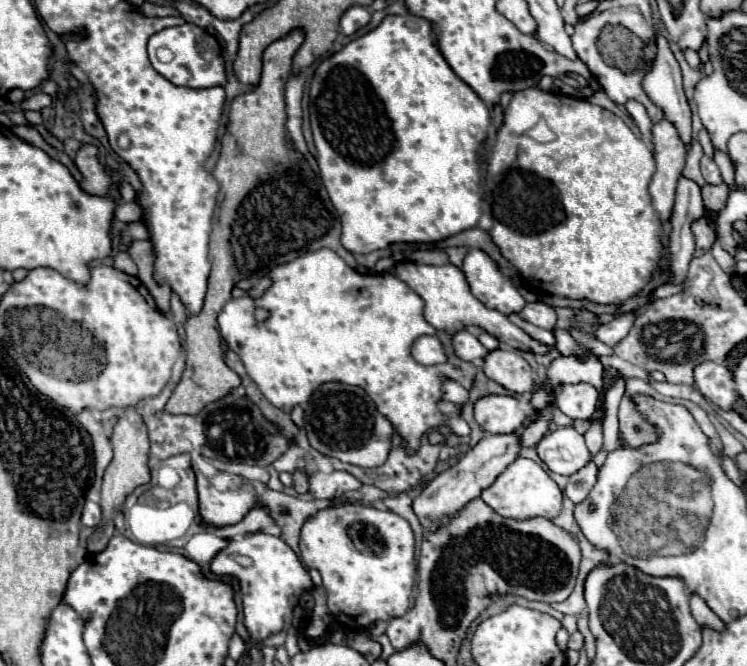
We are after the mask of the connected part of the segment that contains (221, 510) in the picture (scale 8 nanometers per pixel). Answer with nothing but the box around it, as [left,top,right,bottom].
[192,462,256,526]

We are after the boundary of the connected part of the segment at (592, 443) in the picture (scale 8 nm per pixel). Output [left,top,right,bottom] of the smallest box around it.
[584,418,602,456]

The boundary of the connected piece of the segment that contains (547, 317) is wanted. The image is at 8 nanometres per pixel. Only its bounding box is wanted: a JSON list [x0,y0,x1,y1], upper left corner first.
[520,302,556,330]

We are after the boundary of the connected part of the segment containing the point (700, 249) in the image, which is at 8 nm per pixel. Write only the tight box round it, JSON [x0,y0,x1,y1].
[692,218,716,256]

